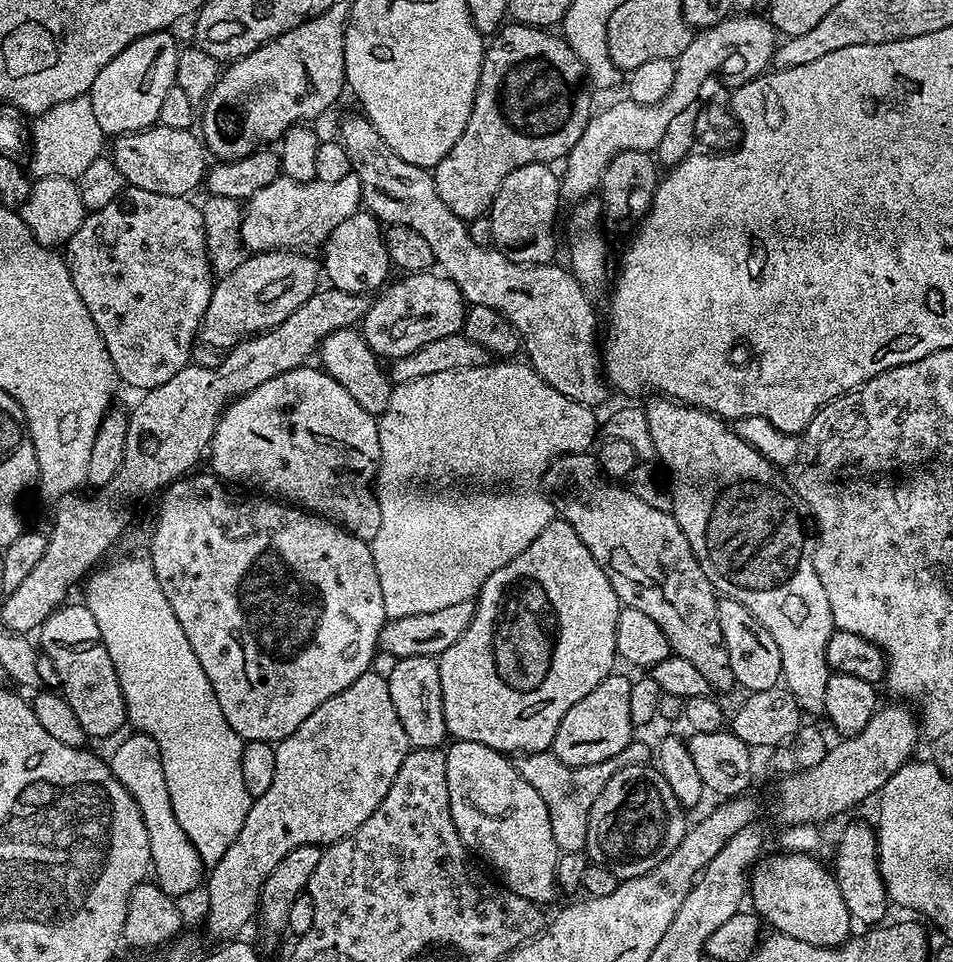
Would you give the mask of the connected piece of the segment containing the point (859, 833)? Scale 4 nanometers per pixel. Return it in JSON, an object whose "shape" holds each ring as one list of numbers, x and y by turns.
{"shape":[[848,824,841,830,840,841,836,844,834,875,838,890,842,890,842,902,846,902,846,910,857,925,876,926,885,919,890,901,880,873,880,845,873,825,871,828,868,824]]}

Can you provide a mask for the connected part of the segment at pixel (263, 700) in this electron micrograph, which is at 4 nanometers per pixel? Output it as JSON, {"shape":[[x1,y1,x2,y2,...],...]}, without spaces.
{"shape":[[211,471,199,472,181,476,159,493,160,505,156,508,156,525,152,528,150,553,154,578,158,578,158,586,162,586,162,594,166,594,166,602,170,602,170,607,174,609,174,618,178,618,194,654,198,654,198,662,202,662,202,670,206,670,206,678,210,678,210,686,214,686,218,706,222,706,222,714,226,714,226,722,234,726,240,739,245,742,279,742,294,734,294,730,298,730,298,726,302,726,302,722,306,722,306,718,310,718,310,714,314,714,314,710,318,710,318,706,322,706,326,698,334,698,334,694,346,690,350,682,369,671,372,661,378,655,380,632,385,626,386,617,378,570,374,570,372,545,369,541,350,534,340,525,333,524,331,520,325,520,323,516,264,494,253,494,251,491,229,486]]}

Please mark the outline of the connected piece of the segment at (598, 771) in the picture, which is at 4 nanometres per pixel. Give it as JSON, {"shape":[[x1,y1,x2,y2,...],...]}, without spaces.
{"shape":[[636,738,626,746,626,750,622,750,622,754,594,766,566,766,566,762,562,762,551,750,523,753,515,761,515,765,520,776,526,778,526,782,530,782,530,786,534,786,538,794,542,794,542,802,546,802,546,810,550,814,550,830,554,830,556,847,561,853,567,853,585,851,590,806,594,806,594,798,602,794,612,775,627,764,646,764,649,760,650,748,640,738]]}

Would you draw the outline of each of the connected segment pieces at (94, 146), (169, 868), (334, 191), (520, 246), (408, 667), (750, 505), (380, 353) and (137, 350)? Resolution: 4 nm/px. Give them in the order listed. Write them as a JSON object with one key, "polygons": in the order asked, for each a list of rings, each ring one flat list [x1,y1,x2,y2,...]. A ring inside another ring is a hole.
{"polygons":[[[85,96,59,103,50,110,41,113,32,124,30,134,32,141,32,160,28,164,31,175,42,177,66,177,79,179,94,158,103,153,106,137,98,122,95,121,93,104]],[[133,732,133,736,126,737,113,750,112,756,107,757,108,765,112,767,114,778,118,778,118,782,122,782,126,790,130,790,134,802,138,802,142,810,142,822,146,822,146,830,150,834,151,871,154,873,155,883,160,885,166,895,181,898,180,896,186,895,187,892,194,891,199,884,201,887,206,865,190,838,186,838,184,827,178,826,178,818,174,818,174,806,170,790,166,786,166,774,162,770,158,742,154,742,154,738,150,738,145,732]],[[355,172,346,174,346,178,341,178,338,182,322,182,314,179,305,184,294,182,282,174,277,180,270,182,270,186,262,186,262,190,258,190,258,194,251,196,243,205,240,237,244,248,249,253,319,249,334,230,334,226,338,226,338,222,346,222,346,218,350,218,354,213,361,211,361,208,360,180]],[[527,164,514,170,502,182,490,209,492,221,492,242,501,252,505,252,515,264,547,264,556,252,556,215,560,212,560,176,552,173,547,164]],[[430,656,402,658,393,663,392,673,386,679,394,710,398,710,398,719,402,721,402,730,406,730,409,745,412,748,441,747,448,736,448,720,442,710,439,663]],[[659,394,653,395,653,400,649,404,643,405,646,414,646,422,650,422,650,434,654,437,654,446,659,463,666,469,666,475,670,481,672,490,672,517,682,526,682,534,690,542,706,578,710,578,713,588,721,597,742,602,770,634,774,634,774,642,778,642,778,654,780,655,780,675,782,677,783,687,792,692,796,701,800,704,805,713,817,712,823,713,824,699,826,698,826,682,830,675,828,666,828,643,834,631,832,622,832,611,830,610,830,598,826,598,826,590,822,590,822,582,818,578,818,570,814,570,813,552,816,551,816,542,814,539,814,524,810,519,808,508,800,500,800,495,796,493,795,487,788,484,779,476,777,465,772,464,766,457,754,450,742,438,738,438,735,427,730,426,729,421,716,416,713,412,708,412,705,408,689,406,681,401,671,399]],[[429,270,426,272,409,272,399,278,401,280,396,282,394,280,389,283,375,297,377,300,373,299,369,303,368,312,362,321,364,341,368,343,375,356,388,362,402,358,406,354,414,354,414,350,426,346,426,342,434,342,437,338,446,338,450,334,460,332,464,326,464,313,466,311,464,295,458,290,458,286,453,280,448,279,443,274]],[[125,187,114,202,85,215,62,252,74,290,86,302,90,318,94,318,94,326,98,326,106,342,117,377,132,388,147,390,162,386,162,382,170,382,193,359,192,343,197,343,200,323,206,306,210,306,214,273,208,260,203,215,192,202,186,196]]]}

